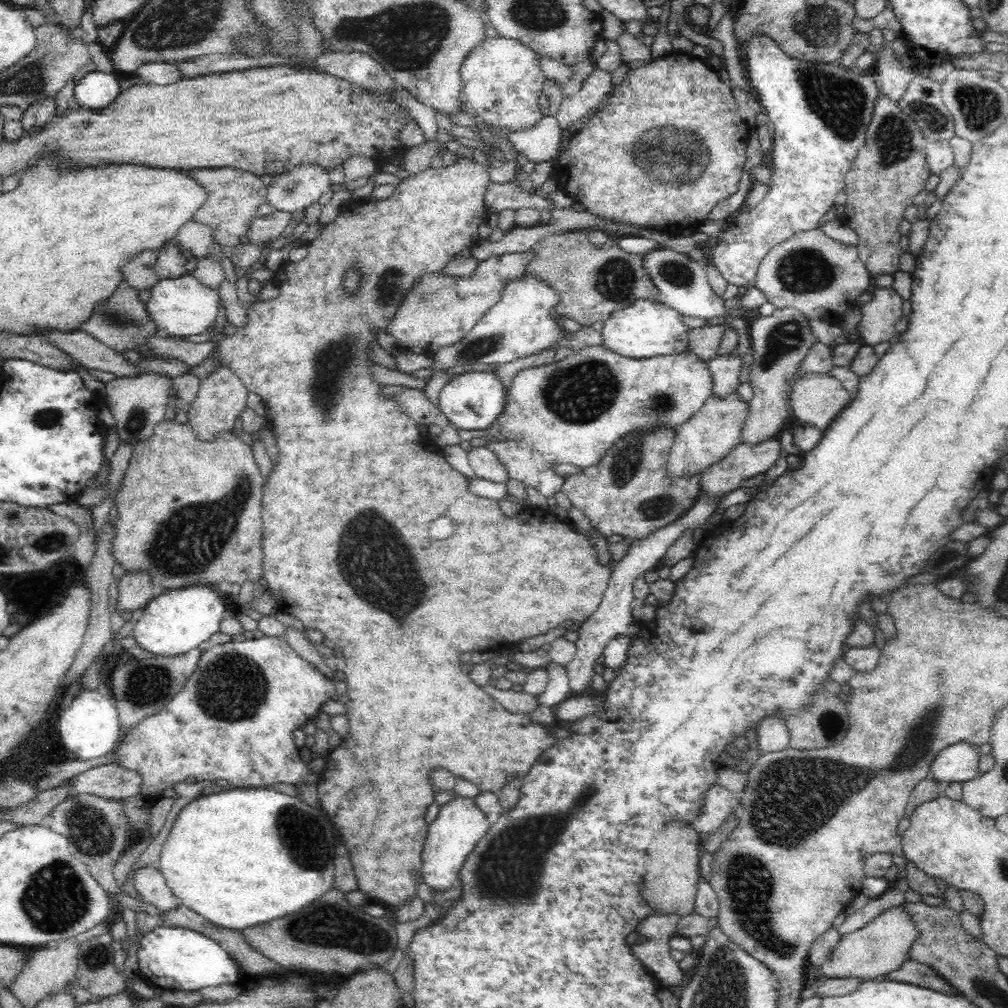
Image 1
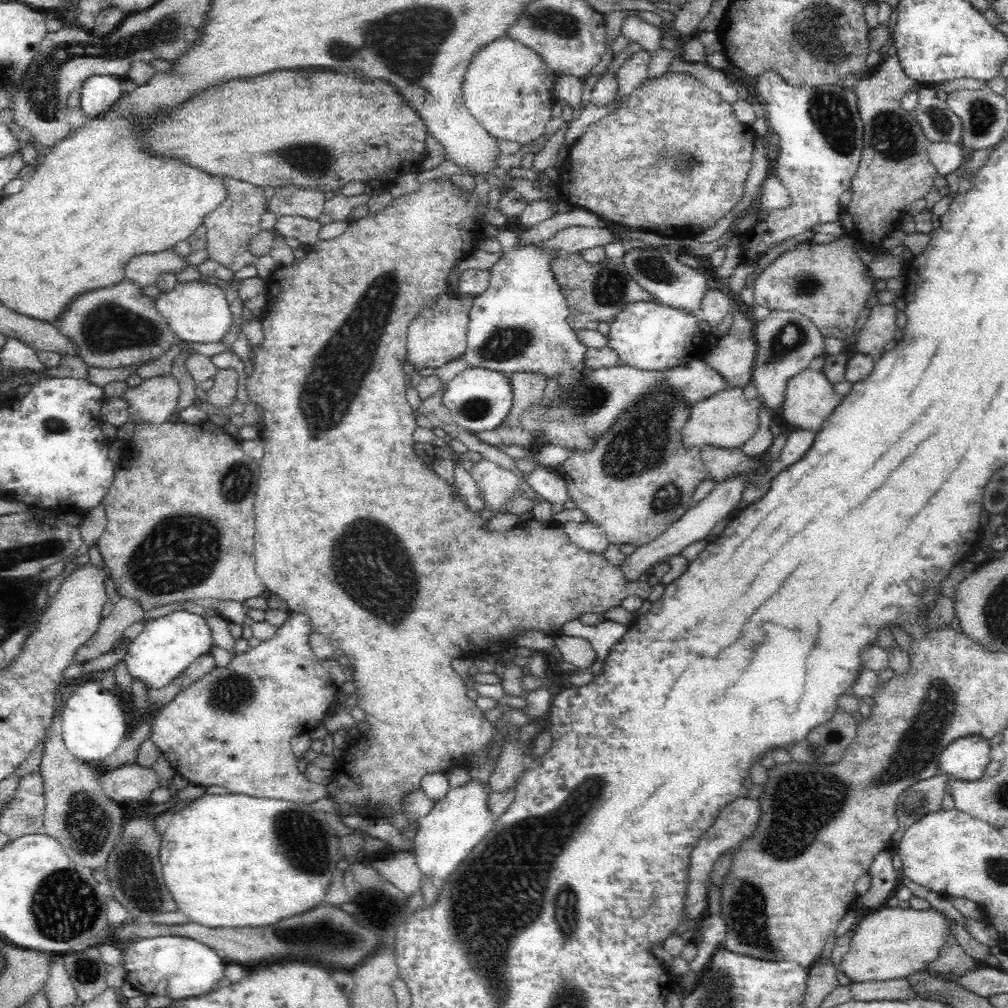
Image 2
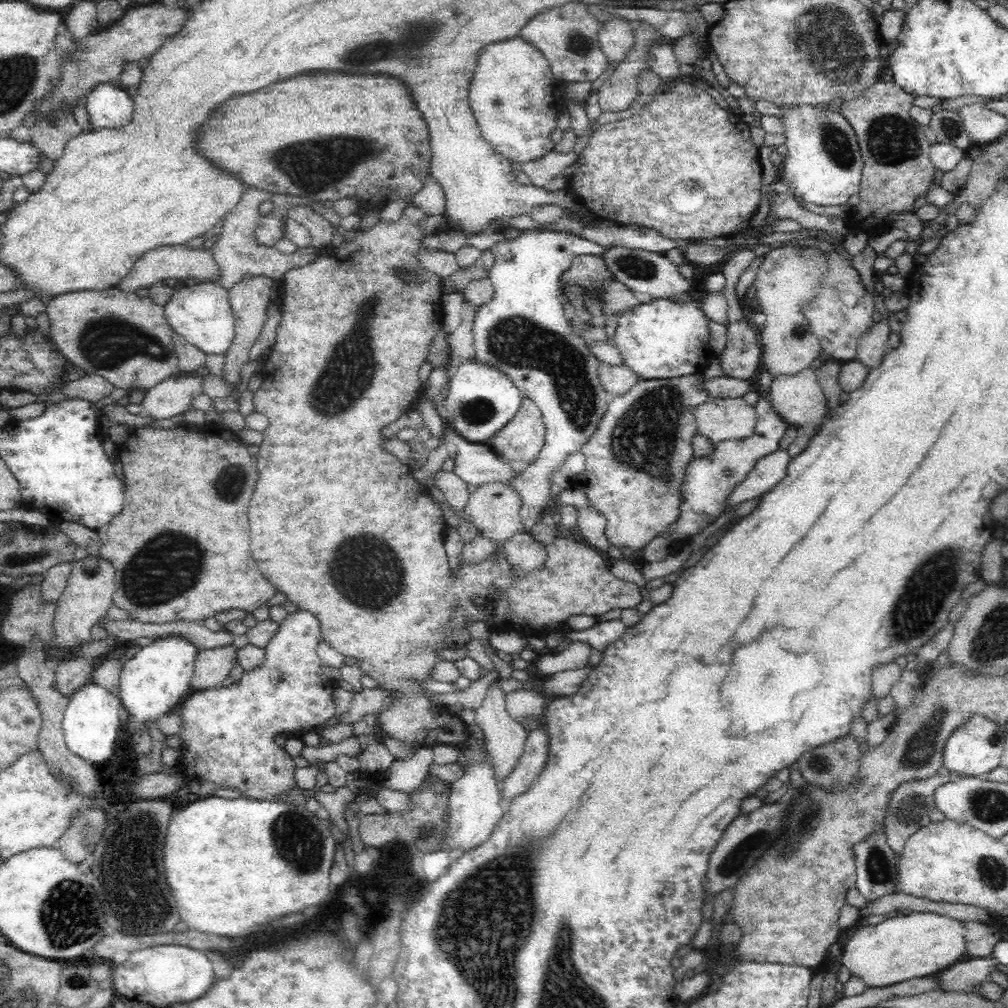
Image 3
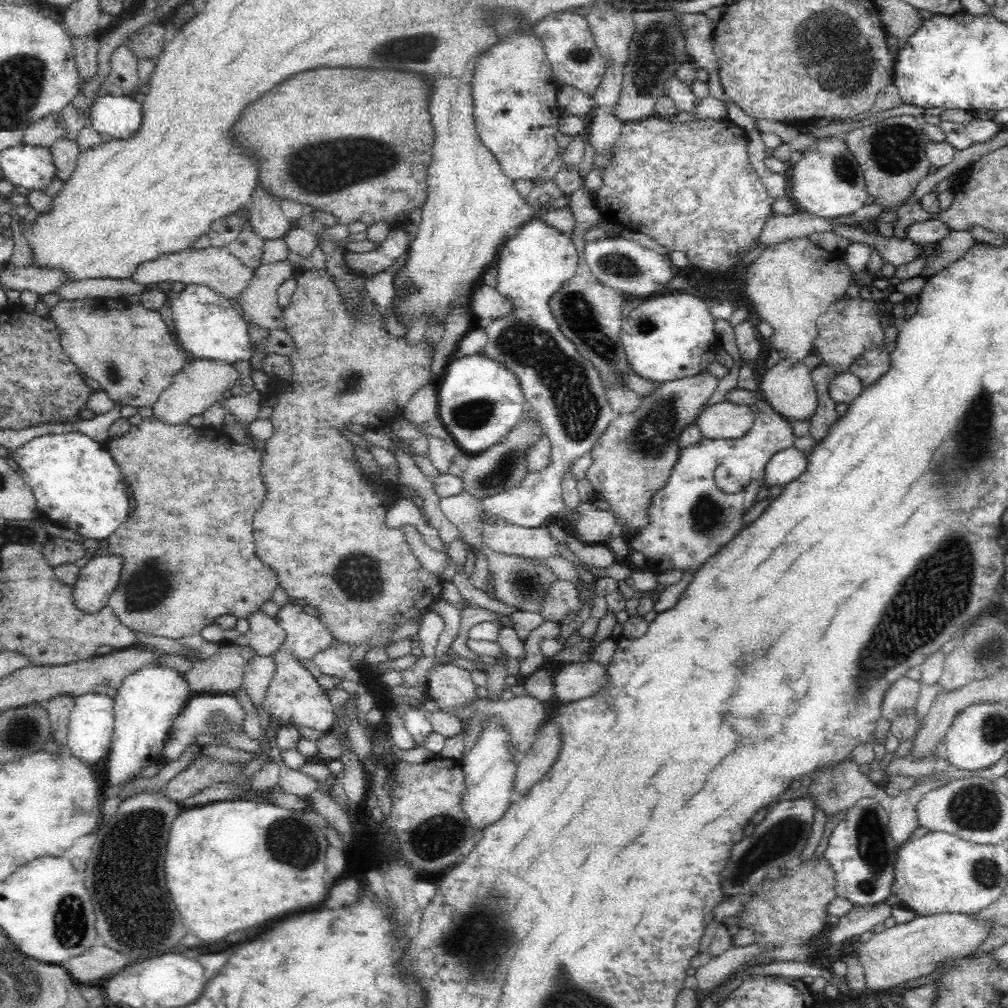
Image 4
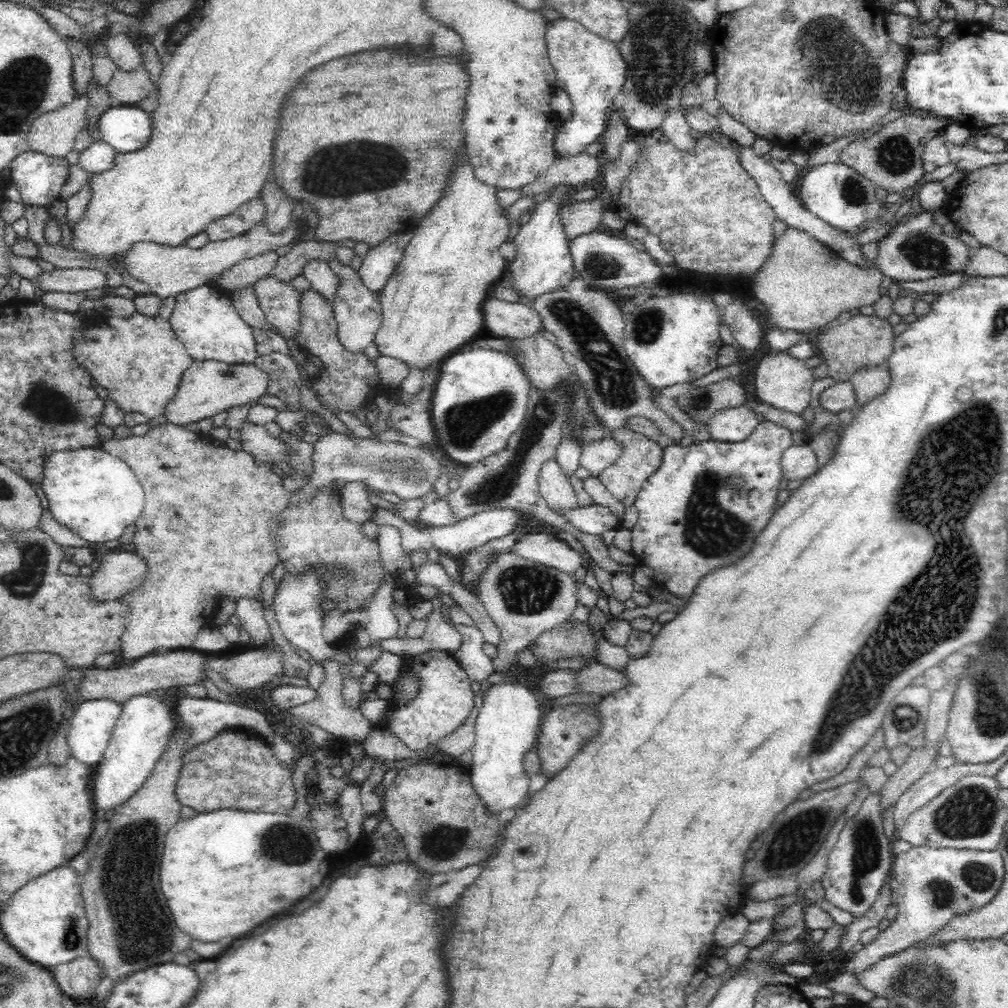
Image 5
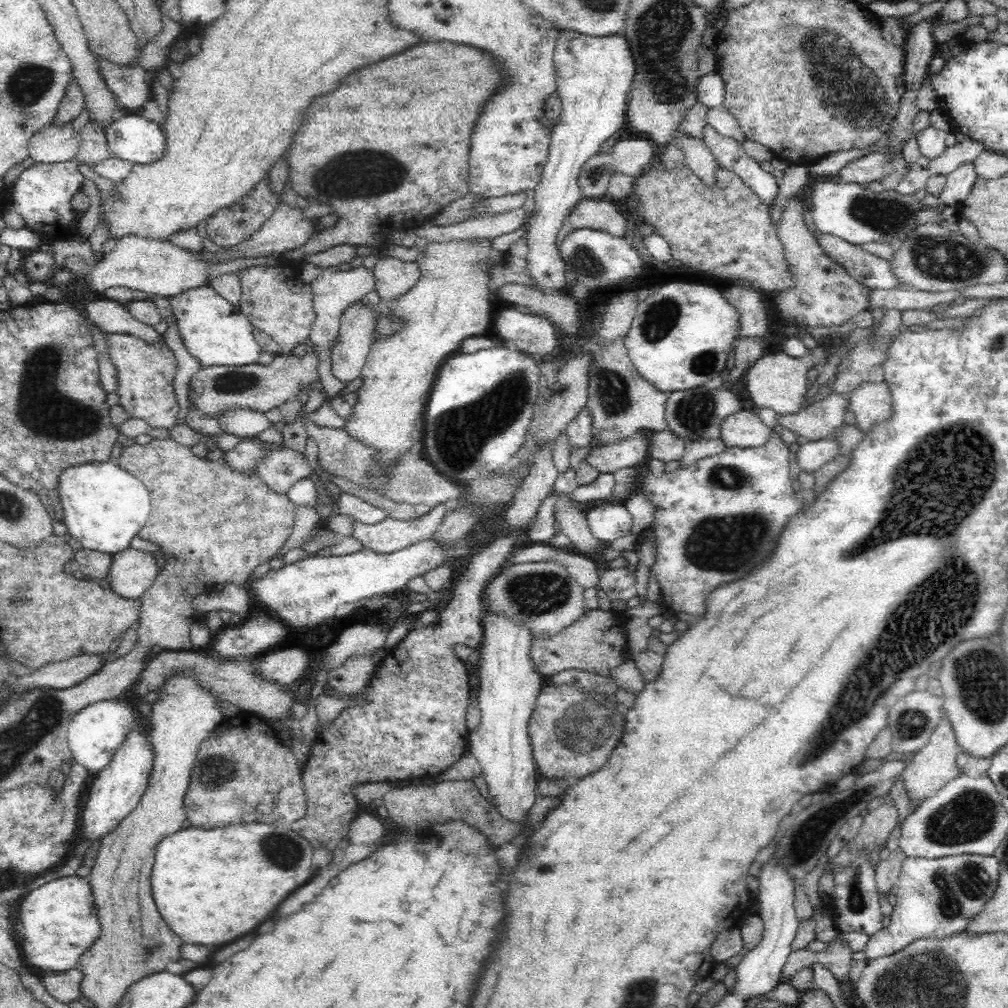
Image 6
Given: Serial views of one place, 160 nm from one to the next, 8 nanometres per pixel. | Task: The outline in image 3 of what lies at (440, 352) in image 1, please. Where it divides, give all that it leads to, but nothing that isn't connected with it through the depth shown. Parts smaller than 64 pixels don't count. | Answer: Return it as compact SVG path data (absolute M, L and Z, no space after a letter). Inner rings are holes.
M526 230L515 238L504 239L496 243L490 251L494 251L495 261L489 268L489 279L493 286L493 295L489 302L477 306L471 331L476 353L475 362L494 368L506 374L520 390L523 397L530 398L542 411L545 425L545 443L538 456L529 466L519 472L514 480L516 489L521 492L523 506L519 517L526 533L540 522L542 512L552 500L548 493L551 472L559 467L563 458L579 448L592 437L604 411L608 409L610 395L601 386L598 377L598 360L594 357L584 338L579 338L572 329L565 314L564 303L560 299L563 292L561 274L571 262L581 254L601 256L607 248L590 242L584 238L559 232L538 232Z

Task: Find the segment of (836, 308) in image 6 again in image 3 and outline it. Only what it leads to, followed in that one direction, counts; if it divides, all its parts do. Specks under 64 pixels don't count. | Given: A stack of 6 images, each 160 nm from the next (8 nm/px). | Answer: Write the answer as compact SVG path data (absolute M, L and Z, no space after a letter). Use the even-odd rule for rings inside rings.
M782 244L770 247L763 256L753 287L756 290L756 300L762 305L762 312L766 316L764 325L760 328L760 340L762 340L761 366L762 371L768 372L773 380L782 376L795 376L802 370L811 366L813 360L822 356L820 341L812 334L807 318L802 314L802 304L810 302L820 292L820 280L826 274L826 252L821 247L799 247Z

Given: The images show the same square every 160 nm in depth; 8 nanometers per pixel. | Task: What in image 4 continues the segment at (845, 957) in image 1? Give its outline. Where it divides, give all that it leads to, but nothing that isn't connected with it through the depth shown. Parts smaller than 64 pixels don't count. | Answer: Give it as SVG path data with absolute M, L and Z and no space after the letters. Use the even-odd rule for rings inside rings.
M945 913L932 916L916 915L916 918L912 918L910 922L896 923L892 928L885 928L882 932L874 933L868 942L861 942L857 946L858 962L861 968L864 968L868 992L894 991L909 980L926 977L939 971L948 962L954 962L954 960L971 955L984 942L992 928L994 926L970 920L966 914Z

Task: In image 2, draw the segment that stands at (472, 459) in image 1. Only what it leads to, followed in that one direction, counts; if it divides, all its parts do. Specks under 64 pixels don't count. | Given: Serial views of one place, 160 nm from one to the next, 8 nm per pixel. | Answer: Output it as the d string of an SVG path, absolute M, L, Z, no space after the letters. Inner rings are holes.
M482 457L482 460L468 465L473 480L484 499L486 509L499 510L519 494L521 478Z

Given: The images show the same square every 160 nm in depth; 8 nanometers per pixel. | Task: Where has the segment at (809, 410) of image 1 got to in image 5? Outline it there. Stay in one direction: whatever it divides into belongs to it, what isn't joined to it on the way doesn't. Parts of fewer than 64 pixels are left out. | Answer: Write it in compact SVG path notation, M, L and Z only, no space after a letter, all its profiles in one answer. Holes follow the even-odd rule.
M774 352L766 355L756 370L756 396L760 402L764 402L778 409L784 409L799 417L811 399L811 388L814 384L814 376L810 368L806 368L805 360L793 358L787 352Z

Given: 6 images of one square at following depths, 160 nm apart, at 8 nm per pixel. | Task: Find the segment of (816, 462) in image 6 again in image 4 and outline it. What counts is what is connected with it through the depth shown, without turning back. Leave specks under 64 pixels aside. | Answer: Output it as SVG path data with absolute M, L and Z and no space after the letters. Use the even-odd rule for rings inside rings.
M793 445L770 457L763 472L764 488L792 482L805 469L805 456Z

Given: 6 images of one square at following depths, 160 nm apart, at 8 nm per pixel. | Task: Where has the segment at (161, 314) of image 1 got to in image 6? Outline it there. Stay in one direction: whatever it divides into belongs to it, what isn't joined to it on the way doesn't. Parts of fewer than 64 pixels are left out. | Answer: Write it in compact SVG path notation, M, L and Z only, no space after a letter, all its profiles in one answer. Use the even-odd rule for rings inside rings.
M210 284L185 290L176 296L166 296L182 342L188 354L198 359L202 367L208 366L250 366L258 363L260 345L253 335L253 326L239 310L222 298Z

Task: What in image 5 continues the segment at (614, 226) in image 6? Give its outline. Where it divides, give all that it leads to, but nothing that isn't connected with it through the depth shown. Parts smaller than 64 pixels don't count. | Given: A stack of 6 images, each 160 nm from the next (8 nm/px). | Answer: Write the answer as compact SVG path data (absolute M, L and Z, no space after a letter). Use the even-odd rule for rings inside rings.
M600 194L592 200L562 204L559 219L570 242L600 226L607 206Z

